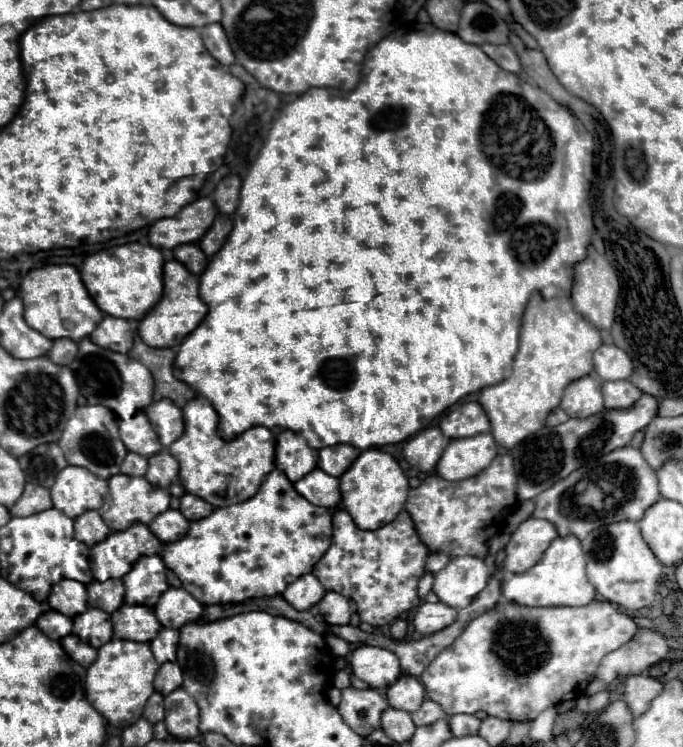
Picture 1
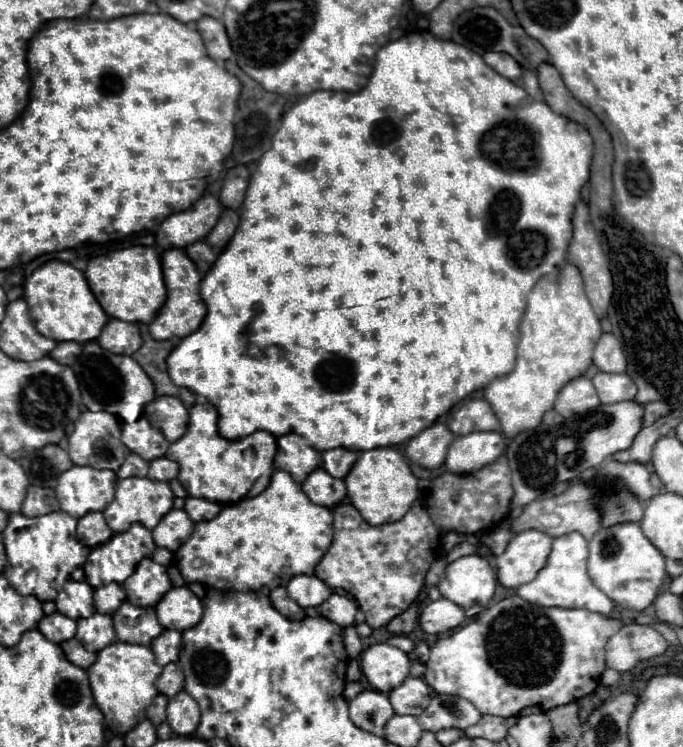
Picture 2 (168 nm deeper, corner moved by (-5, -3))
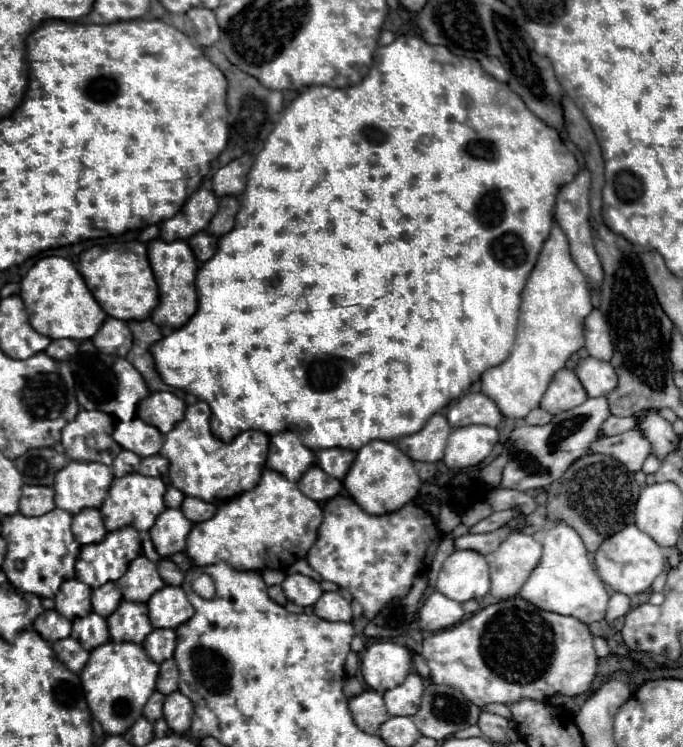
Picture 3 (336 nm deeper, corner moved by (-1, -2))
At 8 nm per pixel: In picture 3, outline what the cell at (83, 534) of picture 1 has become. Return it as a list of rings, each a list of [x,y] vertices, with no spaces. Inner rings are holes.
[[[87,508],[73,516],[73,536],[81,546],[101,542],[105,534],[107,534],[107,528],[97,508]]]

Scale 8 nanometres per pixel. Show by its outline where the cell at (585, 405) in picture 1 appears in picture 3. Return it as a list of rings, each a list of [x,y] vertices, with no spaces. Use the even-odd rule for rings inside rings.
[[[563,368],[559,374],[555,374],[551,386],[547,388],[541,408],[559,414],[559,410],[571,410],[587,400],[587,392],[583,390],[583,384],[579,382],[577,374],[569,368]]]

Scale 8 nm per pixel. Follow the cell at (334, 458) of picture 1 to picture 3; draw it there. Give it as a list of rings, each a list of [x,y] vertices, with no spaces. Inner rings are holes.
[[[327,448],[327,450],[319,450],[317,452],[317,464],[331,474],[333,478],[343,480],[343,476],[347,474],[351,462],[355,460],[355,452],[353,450],[339,450],[339,448]]]

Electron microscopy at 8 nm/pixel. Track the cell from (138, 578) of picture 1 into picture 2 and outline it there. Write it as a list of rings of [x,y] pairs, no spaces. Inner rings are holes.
[[[143,559],[135,573],[123,583],[127,601],[137,607],[155,607],[159,599],[171,589],[167,569],[153,559]]]

